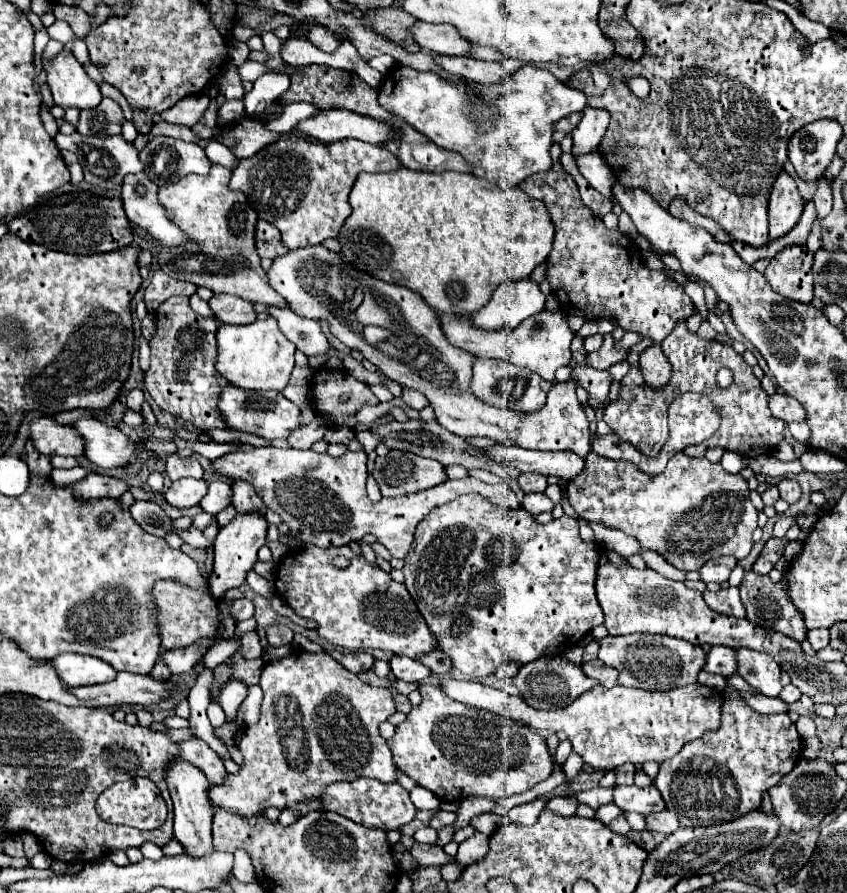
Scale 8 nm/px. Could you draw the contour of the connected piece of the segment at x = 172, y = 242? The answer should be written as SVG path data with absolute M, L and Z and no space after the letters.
M145 172L129 174L129 176L123 180L121 200L123 200L123 194L125 194L125 214L127 214L129 222L141 226L143 230L147 230L147 232L159 242L159 246L175 248L175 246L183 246L183 244L191 242L191 240L187 238L187 234L183 234L183 230L177 230L177 226L167 218L167 212L163 210L163 206L159 206L157 186L145 176Z

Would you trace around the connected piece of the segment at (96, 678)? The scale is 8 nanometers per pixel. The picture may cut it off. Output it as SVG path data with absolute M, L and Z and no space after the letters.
M59 654L51 660L51 664L61 682L71 688L111 682L117 676L117 672L107 662L83 654Z

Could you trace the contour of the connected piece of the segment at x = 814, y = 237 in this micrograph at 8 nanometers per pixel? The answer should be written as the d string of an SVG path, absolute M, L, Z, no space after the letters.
M816 219L816 221L814 221L810 235L806 241L807 248L812 252L816 252L822 247L820 223L820 219Z

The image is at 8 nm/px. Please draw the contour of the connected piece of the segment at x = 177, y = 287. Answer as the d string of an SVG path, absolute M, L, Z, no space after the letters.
M155 270L151 282L149 282L147 290L145 290L143 302L145 302L145 306L147 306L149 312L155 312L157 306L161 302L165 302L167 298L171 298L171 296L179 296L179 294L181 296L191 296L195 292L197 292L195 284L183 282L183 280L175 280L171 276L163 274L163 270Z

